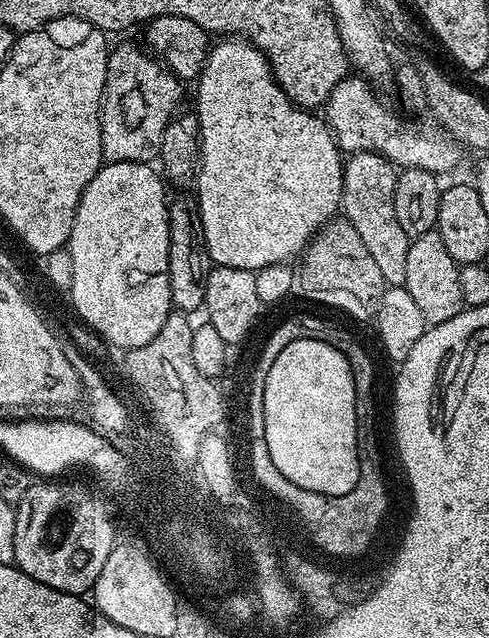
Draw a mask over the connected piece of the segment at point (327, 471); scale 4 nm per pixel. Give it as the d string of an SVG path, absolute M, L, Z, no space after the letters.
M310 341L296 342L290 348L284 348L281 357L273 363L273 372L267 376L267 386L265 387L265 410L267 417L267 443L273 447L273 457L276 464L283 466L283 474L290 476L295 485L303 488L309 488L315 494L327 496L345 495L351 491L357 482L359 482L361 456L359 455L359 427L355 414L355 382L352 380L352 372L345 369L345 363L341 356L337 356L340 347L336 343L330 348L324 348L324 345L318 346L317 343Z

